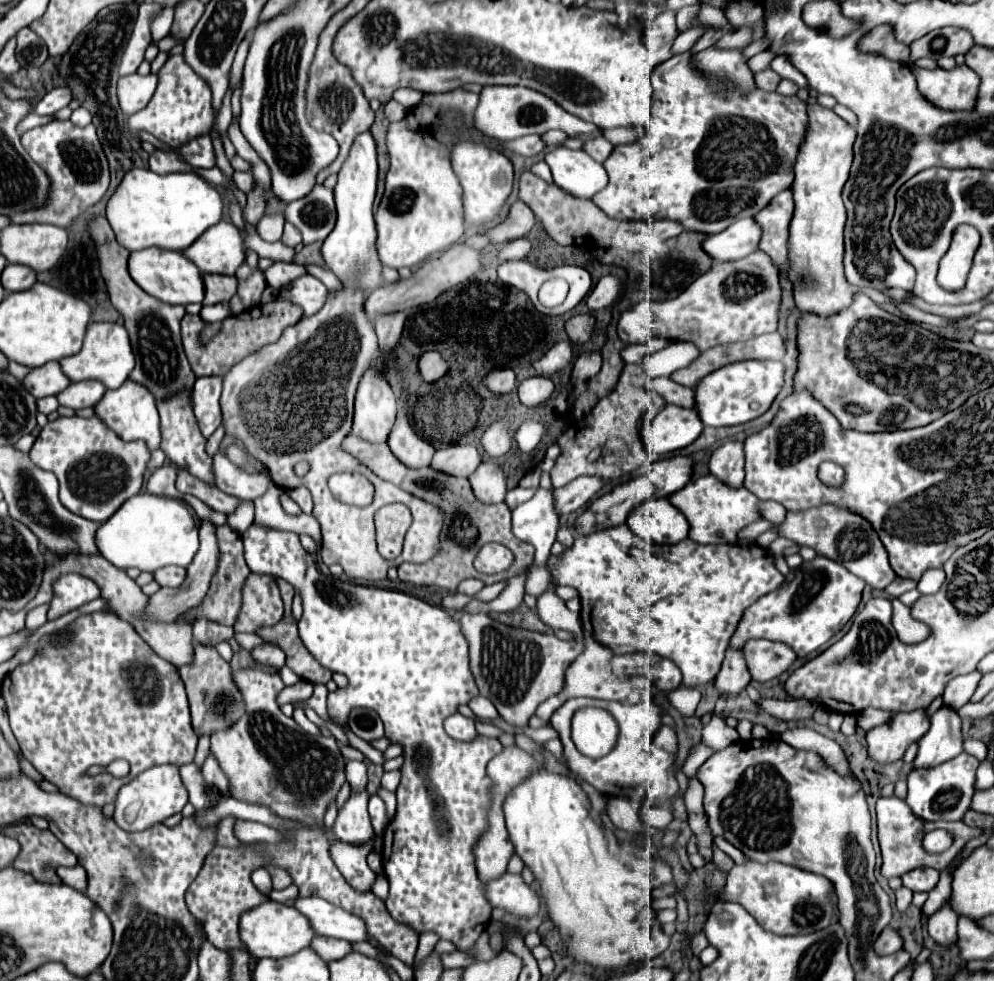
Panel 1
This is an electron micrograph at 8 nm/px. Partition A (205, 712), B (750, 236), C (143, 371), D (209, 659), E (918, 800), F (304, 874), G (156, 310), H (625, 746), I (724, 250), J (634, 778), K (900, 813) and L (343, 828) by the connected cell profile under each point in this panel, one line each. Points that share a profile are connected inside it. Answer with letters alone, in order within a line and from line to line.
A D
B I
C G
E
F
H J
K
L

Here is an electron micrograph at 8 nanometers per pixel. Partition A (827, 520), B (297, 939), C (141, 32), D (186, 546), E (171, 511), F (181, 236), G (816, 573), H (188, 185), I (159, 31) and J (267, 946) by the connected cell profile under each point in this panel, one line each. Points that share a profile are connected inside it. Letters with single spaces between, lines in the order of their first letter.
A
B J
C
D E
F H
G
I

